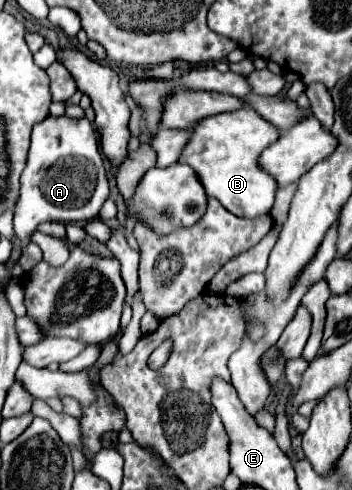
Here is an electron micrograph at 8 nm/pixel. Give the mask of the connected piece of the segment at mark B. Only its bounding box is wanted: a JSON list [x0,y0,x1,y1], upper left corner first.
[178,109,280,219]

